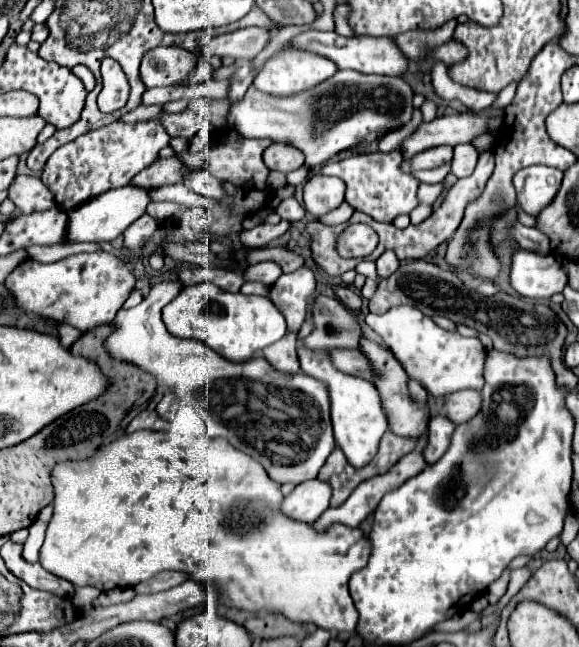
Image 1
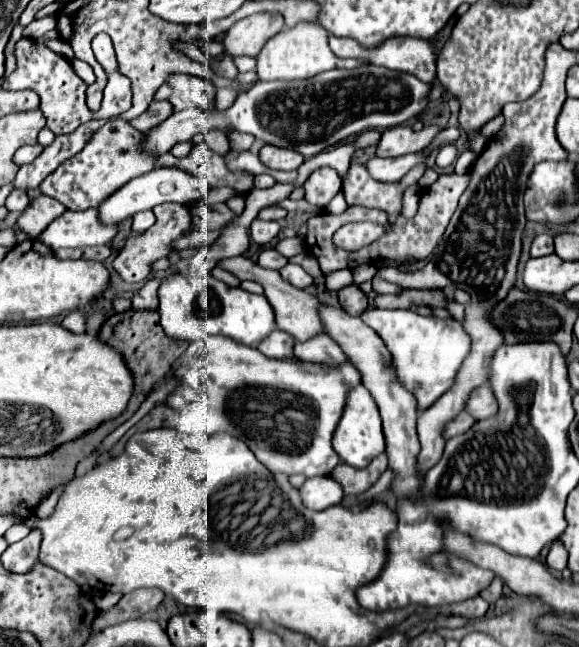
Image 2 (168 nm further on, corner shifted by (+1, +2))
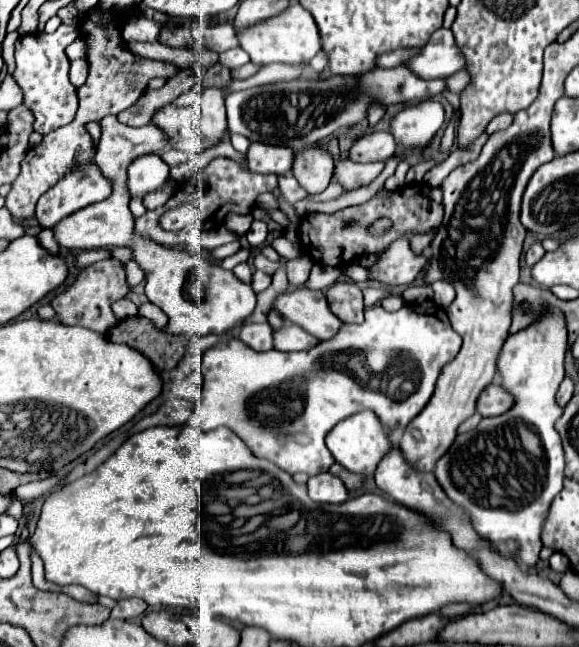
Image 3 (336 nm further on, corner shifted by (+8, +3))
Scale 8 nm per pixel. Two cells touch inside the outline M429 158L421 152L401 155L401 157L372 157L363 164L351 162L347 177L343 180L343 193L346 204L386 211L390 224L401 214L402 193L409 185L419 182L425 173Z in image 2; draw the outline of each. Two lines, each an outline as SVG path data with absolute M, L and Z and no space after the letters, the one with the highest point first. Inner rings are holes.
M417 152L392 158L380 158L375 156L372 157L372 159L368 159L366 163L364 162L363 167L369 171L371 179L378 180L382 183L391 183L402 180L412 167L418 164L428 163L429 158L421 154L421 152Z
M351 162L347 177L343 180L343 193L346 204L386 211L390 224L401 214L402 193L409 185L419 182L428 164L412 167L402 180L382 183L371 179L363 164Z

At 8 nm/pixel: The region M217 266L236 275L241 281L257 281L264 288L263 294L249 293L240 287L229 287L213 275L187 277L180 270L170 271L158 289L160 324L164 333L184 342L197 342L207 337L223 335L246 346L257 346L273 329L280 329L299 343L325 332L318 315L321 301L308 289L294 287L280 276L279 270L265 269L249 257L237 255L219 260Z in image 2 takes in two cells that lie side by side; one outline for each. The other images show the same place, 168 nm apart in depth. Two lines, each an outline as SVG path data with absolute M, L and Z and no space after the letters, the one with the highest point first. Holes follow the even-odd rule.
M244 255L221 259L217 266L226 269L230 274L236 275L240 282L254 280L260 283L264 288L263 295L268 299L274 311L276 328L289 333L297 342L303 343L308 339L314 338L317 333L325 332L318 315L318 307L321 306L321 301L318 299L317 294L309 292L308 289L294 287L294 285L286 282L280 276L279 270L265 269L265 267L261 267Z
M180 270L170 271L158 289L160 324L164 333L184 342L197 342L223 335L246 346L257 346L276 329L275 314L263 294L249 293L240 287L229 287L213 275L187 277Z

